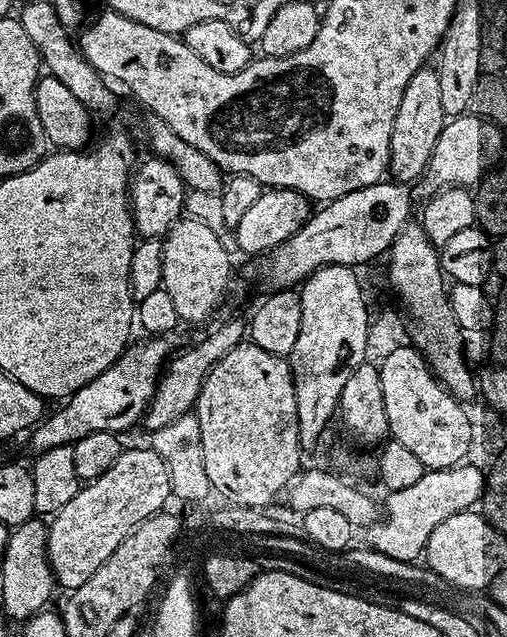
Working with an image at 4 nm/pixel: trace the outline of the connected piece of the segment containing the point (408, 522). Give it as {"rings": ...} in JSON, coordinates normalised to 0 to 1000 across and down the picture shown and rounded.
{"rings":[[[909,725],[895,730],[893,735],[840,738],[832,744],[832,750],[824,750],[824,757],[817,757],[817,763],[801,763],[793,769],[767,771],[757,791],[753,785],[753,808],[722,832],[726,854],[734,859],[728,862],[740,871],[783,878],[785,882],[809,885],[826,881],[834,874],[840,851],[848,838],[856,835],[856,826],[864,826],[864,819],[880,819],[880,813],[888,813],[888,807],[921,804],[937,799],[949,790],[959,747],[953,739],[945,741],[935,730],[923,727]]]}

